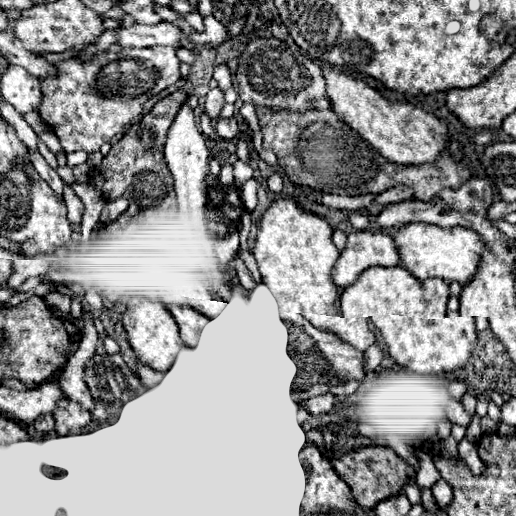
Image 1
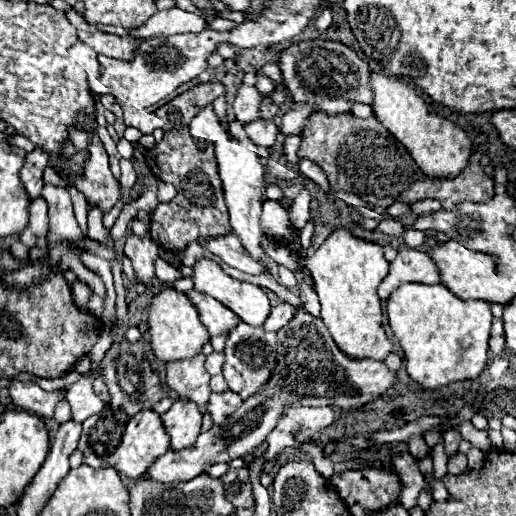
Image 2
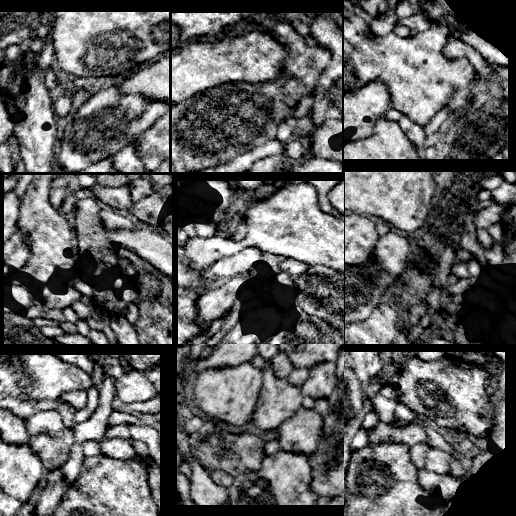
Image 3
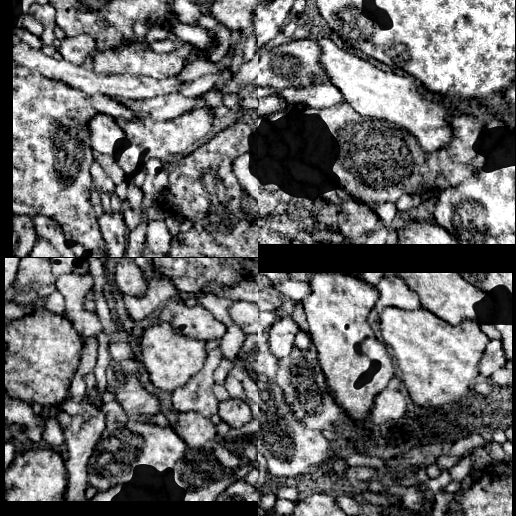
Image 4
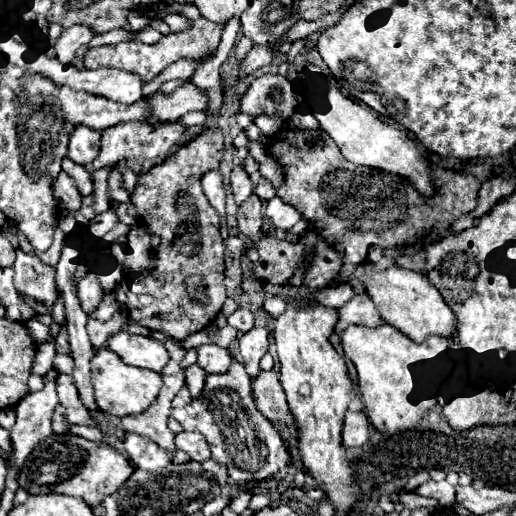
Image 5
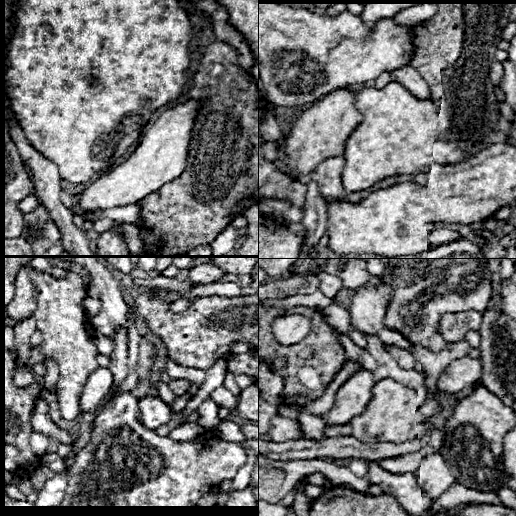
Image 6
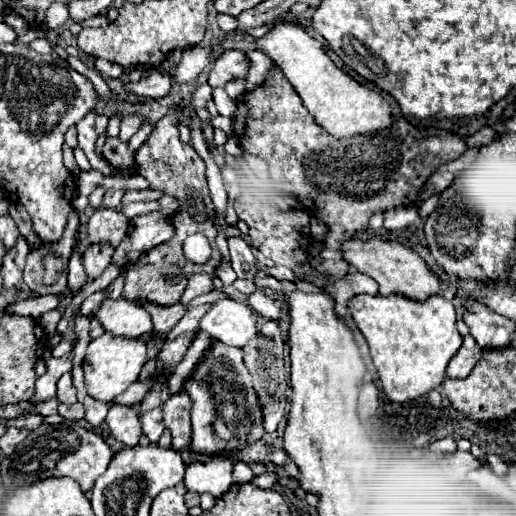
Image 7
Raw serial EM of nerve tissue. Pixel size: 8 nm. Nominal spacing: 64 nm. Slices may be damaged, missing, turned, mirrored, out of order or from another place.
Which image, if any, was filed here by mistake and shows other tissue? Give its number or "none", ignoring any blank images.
none

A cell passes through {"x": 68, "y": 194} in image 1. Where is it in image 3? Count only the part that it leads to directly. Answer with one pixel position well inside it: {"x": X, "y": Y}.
{"x": 97, "y": 336}

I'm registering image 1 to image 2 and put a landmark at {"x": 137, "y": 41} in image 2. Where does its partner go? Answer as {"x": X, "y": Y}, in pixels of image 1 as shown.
{"x": 91, "y": 61}

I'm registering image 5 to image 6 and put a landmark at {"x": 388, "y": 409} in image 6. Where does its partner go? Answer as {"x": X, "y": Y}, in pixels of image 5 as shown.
{"x": 123, "y": 383}

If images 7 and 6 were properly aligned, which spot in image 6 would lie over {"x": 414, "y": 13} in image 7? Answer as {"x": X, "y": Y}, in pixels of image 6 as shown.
{"x": 83, "y": 80}

